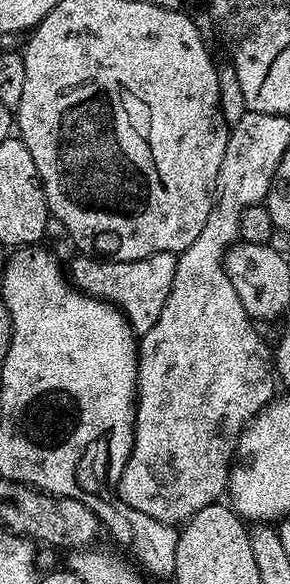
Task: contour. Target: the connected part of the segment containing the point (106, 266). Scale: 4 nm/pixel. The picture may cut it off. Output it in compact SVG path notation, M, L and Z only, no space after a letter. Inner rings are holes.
M173 252L154 253L138 261L114 261L87 253L80 253L75 257L77 259L72 263L72 271L70 267L70 282L73 287L116 307L124 314L137 336L154 329L154 321L158 321L162 314L162 305L166 305L166 297L170 297L170 289L174 285L176 255Z

